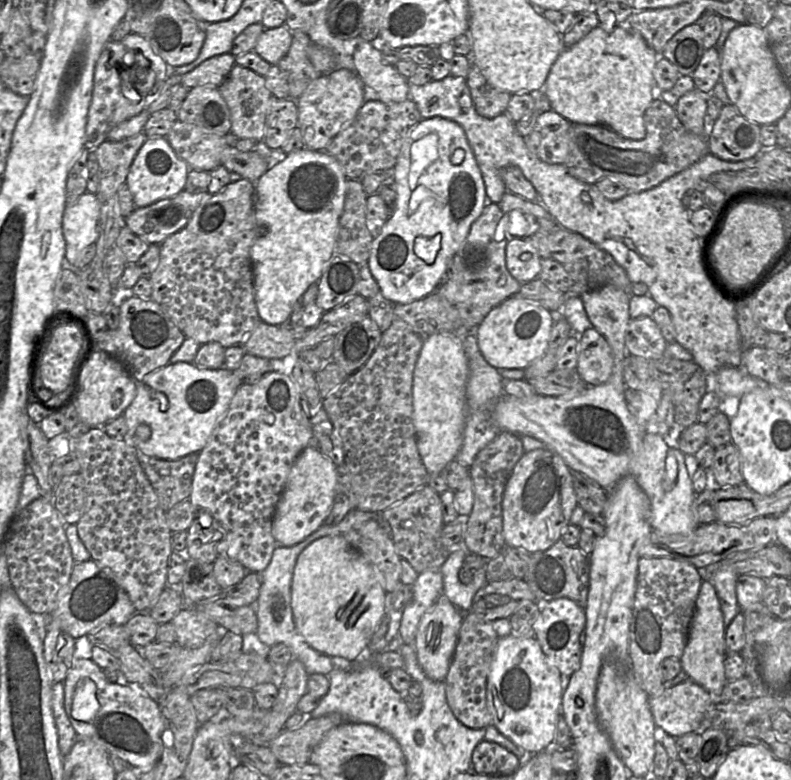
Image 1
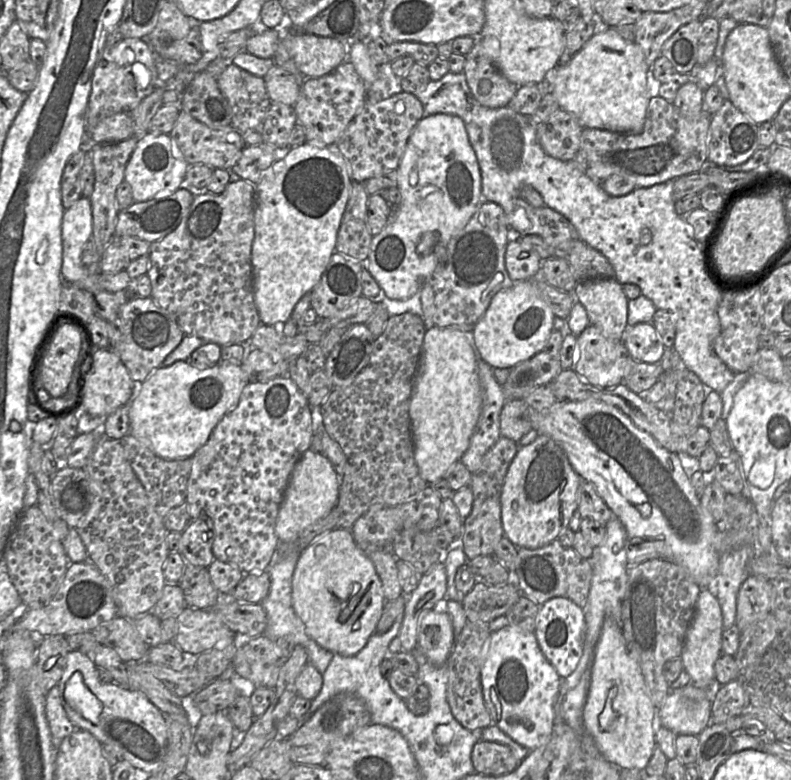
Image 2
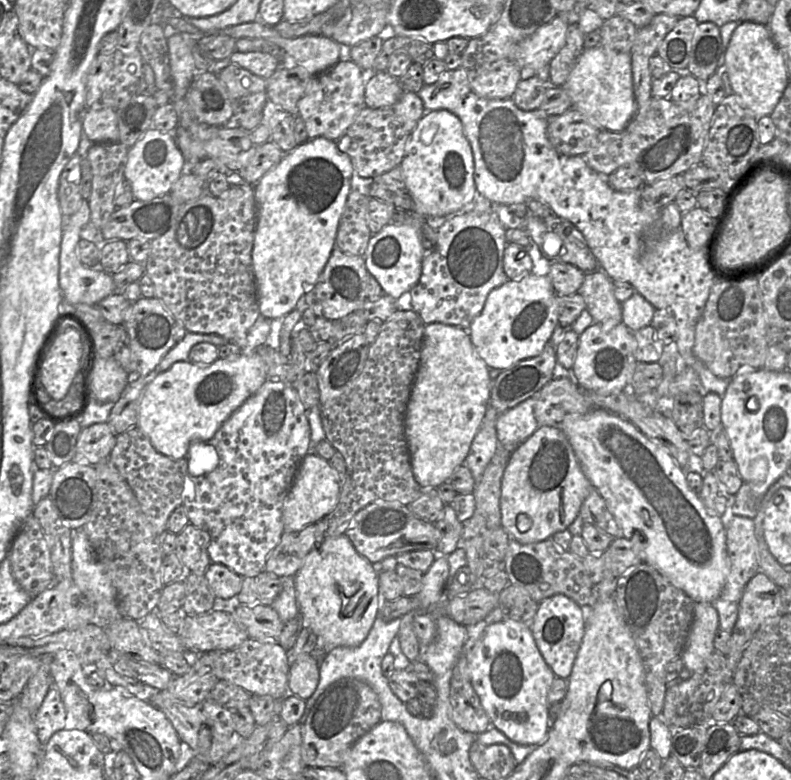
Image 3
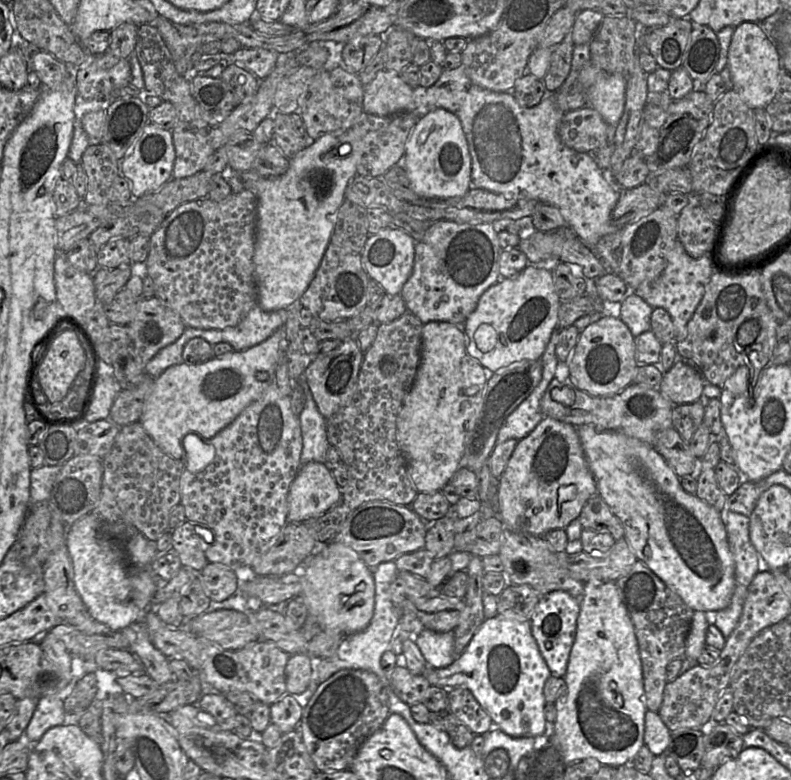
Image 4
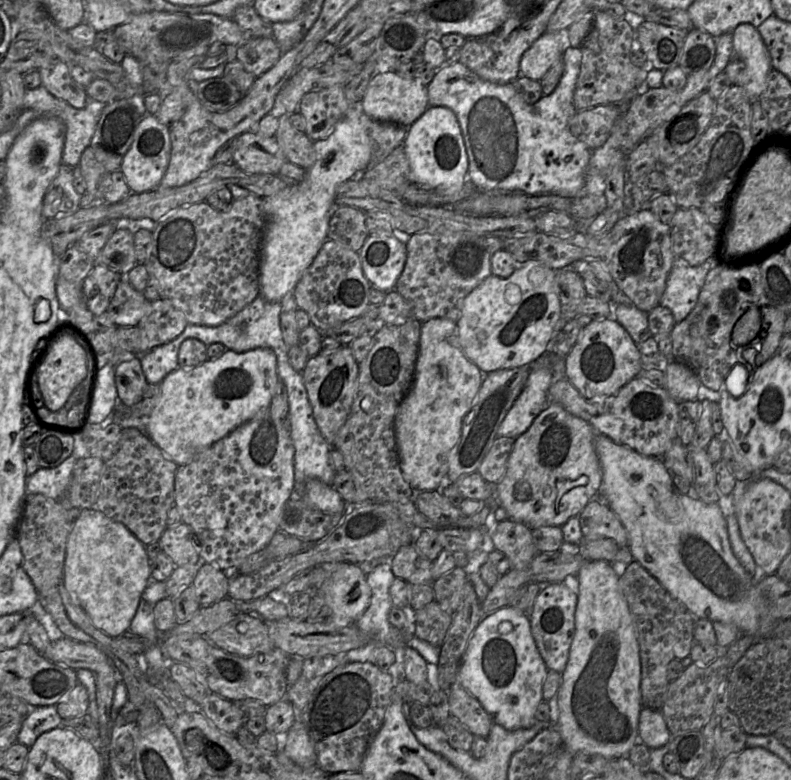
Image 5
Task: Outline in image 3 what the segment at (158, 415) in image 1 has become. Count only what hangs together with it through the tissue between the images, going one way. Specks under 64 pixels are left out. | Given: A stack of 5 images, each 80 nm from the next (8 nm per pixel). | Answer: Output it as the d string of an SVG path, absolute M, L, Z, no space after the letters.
M257 351L218 358L208 366L175 362L169 369L151 376L140 399L137 426L159 453L173 460L186 458L192 442L213 438L232 413L266 381L267 366Z

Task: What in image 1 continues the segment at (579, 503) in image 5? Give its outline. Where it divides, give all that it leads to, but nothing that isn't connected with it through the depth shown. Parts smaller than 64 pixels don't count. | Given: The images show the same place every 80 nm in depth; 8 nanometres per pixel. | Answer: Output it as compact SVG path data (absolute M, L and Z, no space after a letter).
M548 447L525 452L515 465L503 495L503 536L506 545L530 554L549 549L561 539L576 506L573 473L561 456Z

